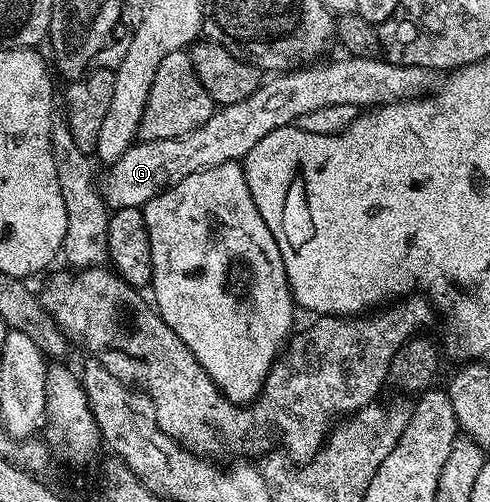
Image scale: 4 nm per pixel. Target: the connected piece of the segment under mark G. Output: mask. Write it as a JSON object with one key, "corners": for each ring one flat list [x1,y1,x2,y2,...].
{"corners":[[385,57,341,58,323,67,302,65,267,78,270,80,267,83,265,80,244,101,236,101,227,107,219,106,214,115,200,125,200,129,192,129,192,133,184,133,184,137,135,142,115,163,105,168,106,176,102,183,100,179,102,202,110,209,145,208,149,199,175,187,192,173,245,160,256,141,266,137,272,129,297,124,300,117,314,110,338,105,368,109,383,103,401,103,404,99,425,96,435,86,436,75,429,67,396,65]]}

